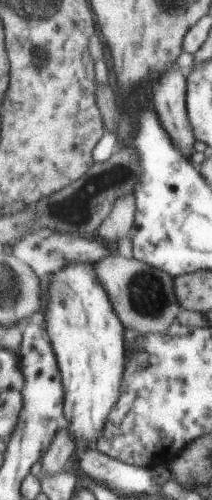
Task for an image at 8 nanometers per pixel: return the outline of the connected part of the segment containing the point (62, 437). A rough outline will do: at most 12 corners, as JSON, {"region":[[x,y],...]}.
{"region":[[64,422],[42,458],[40,476],[63,472],[79,450]]}

